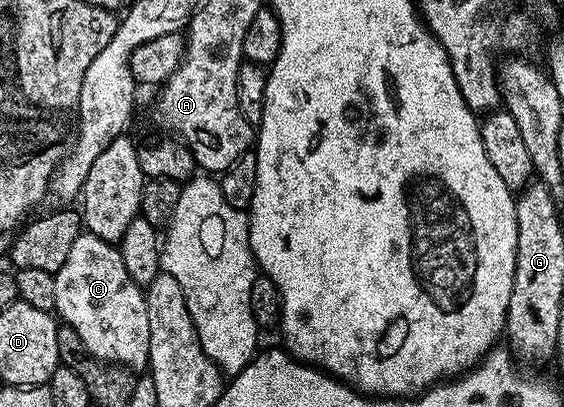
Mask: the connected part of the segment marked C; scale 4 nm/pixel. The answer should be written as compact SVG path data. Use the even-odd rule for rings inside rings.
M82 233L67 261L54 274L55 311L60 322L75 329L79 341L97 359L119 363L134 373L148 368L151 349L151 321L147 317L145 292L127 273L120 250L99 237Z

